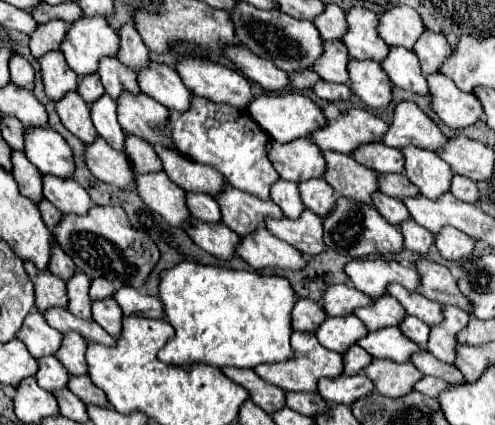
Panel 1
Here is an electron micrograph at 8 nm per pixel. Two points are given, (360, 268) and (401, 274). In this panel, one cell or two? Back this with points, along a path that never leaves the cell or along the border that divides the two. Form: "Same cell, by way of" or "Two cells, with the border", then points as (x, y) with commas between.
Same cell, by way of (380, 272)

